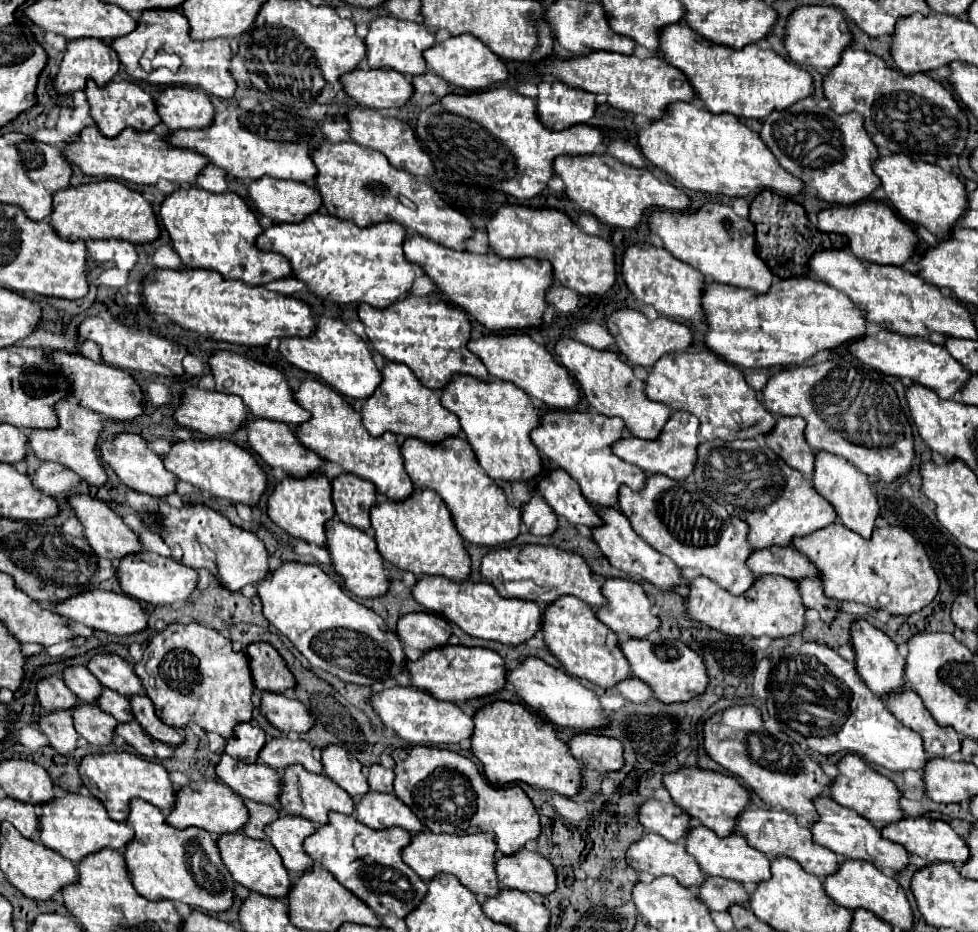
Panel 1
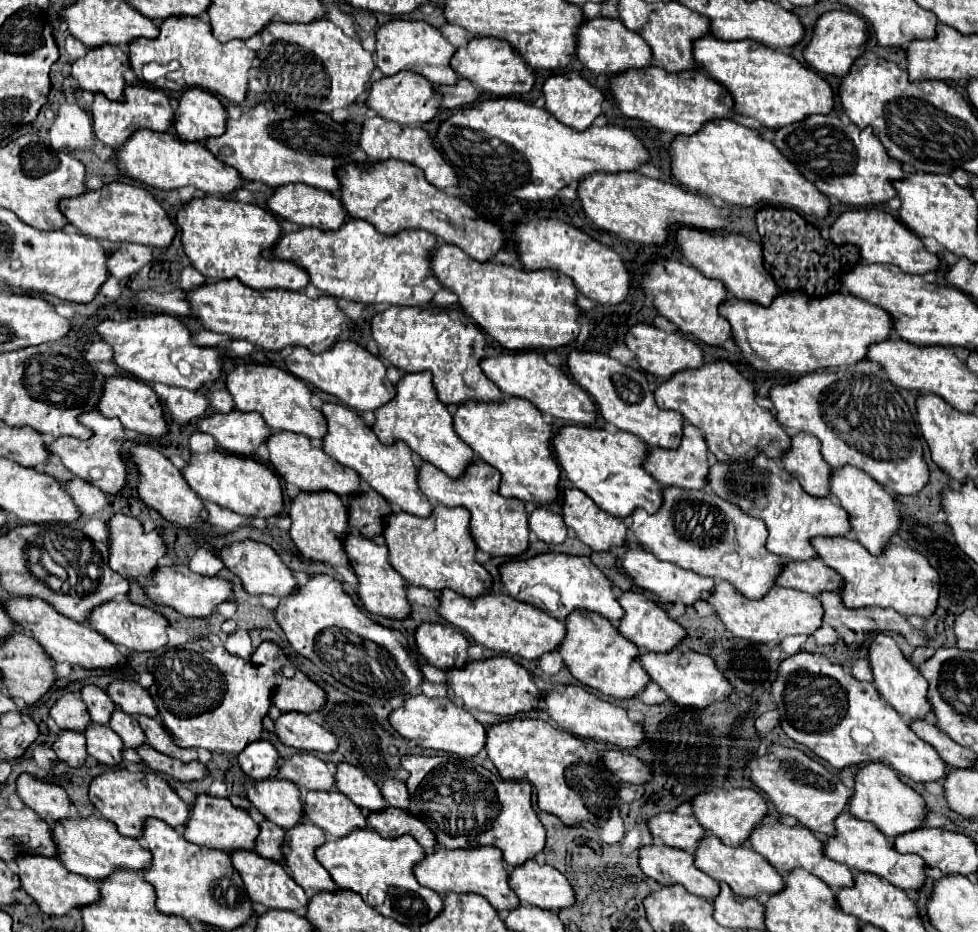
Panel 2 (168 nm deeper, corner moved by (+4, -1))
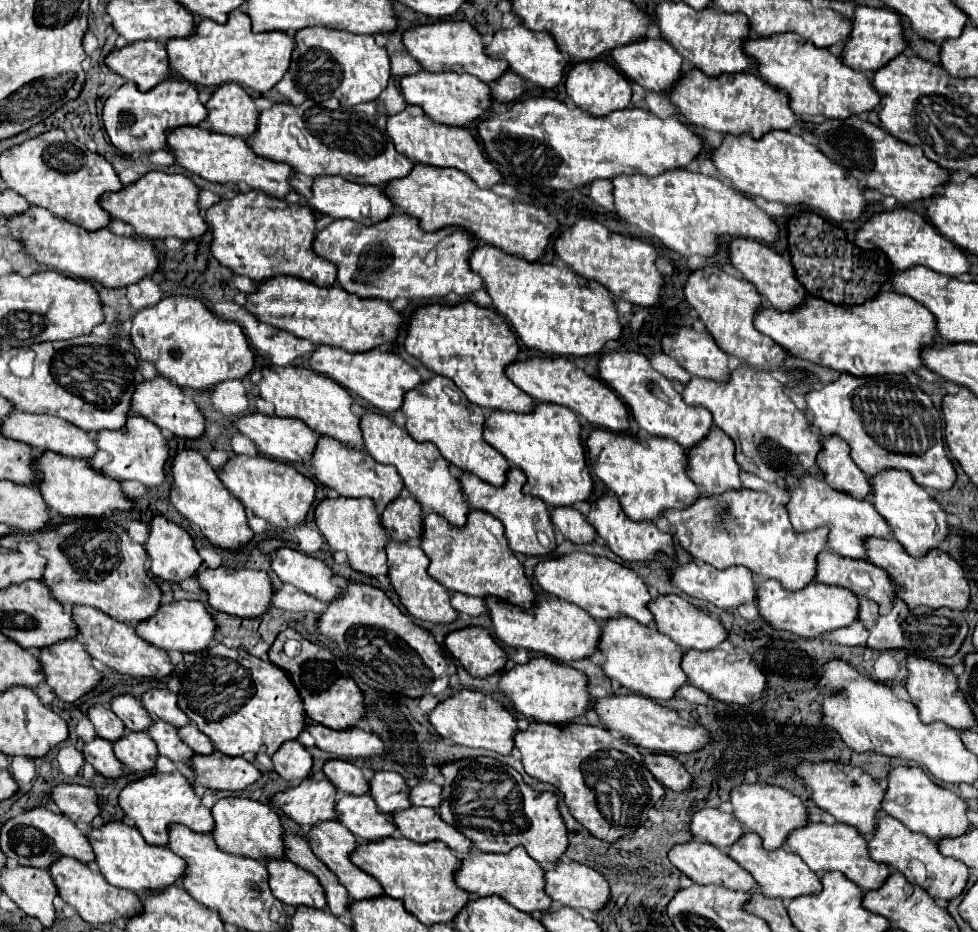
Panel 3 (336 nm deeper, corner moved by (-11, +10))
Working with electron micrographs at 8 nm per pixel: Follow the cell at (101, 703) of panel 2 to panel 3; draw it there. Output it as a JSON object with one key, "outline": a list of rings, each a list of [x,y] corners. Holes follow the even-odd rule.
{"outline":[[[131,694],[117,696],[111,702],[111,710],[123,720],[129,732],[147,732],[153,724],[153,718],[149,716],[149,712],[145,712],[143,704],[137,702]]]}

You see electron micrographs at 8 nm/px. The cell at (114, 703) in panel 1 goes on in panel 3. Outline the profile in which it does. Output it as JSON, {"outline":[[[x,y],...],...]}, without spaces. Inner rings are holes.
{"outline":[[[155,720],[153,726],[149,728],[149,736],[157,742],[157,748],[159,748],[159,754],[161,756],[165,756],[165,758],[169,758],[173,762],[179,762],[183,766],[191,766],[193,752],[179,738],[175,726],[165,724],[163,720]]]}

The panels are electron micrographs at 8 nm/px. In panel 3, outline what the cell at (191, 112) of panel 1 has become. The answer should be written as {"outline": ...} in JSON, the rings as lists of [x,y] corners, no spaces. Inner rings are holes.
{"outline":[[[223,84],[207,102],[207,120],[213,132],[249,138],[255,134],[259,110],[239,84]]]}

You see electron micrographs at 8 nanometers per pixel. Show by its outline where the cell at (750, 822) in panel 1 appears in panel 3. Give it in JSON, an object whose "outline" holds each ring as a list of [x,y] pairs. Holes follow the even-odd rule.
{"outline":[[[809,824],[807,828],[799,828],[791,832],[787,838],[787,844],[795,854],[799,854],[805,864],[815,872],[815,874],[825,874],[831,870],[843,872],[851,882],[855,882],[863,890],[877,890],[883,886],[887,876],[891,874],[891,868],[887,864],[879,864],[871,860],[867,852],[867,840],[859,834],[857,828],[849,824]]]}

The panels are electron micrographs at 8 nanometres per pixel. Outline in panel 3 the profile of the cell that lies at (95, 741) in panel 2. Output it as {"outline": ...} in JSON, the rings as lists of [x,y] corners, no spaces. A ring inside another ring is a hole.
{"outline":[[[127,732],[121,740],[113,744],[115,756],[131,772],[149,772],[157,762],[157,744],[145,732]]]}

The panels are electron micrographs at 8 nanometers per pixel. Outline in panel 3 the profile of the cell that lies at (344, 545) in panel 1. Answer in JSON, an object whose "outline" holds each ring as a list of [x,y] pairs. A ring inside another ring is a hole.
{"outline":[[[389,542],[387,544],[387,558],[389,558],[389,580],[395,588],[395,592],[401,598],[401,604],[407,608],[407,612],[419,620],[435,622],[435,624],[449,624],[457,618],[457,610],[451,606],[449,598],[451,594],[447,588],[443,588],[437,580],[433,580],[427,574],[429,558],[425,552],[417,546],[409,546],[407,542]]]}

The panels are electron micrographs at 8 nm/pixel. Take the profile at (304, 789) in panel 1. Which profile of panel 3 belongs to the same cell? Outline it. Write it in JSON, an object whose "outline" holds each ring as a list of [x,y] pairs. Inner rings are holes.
{"outline":[[[345,794],[337,802],[337,816],[343,826],[347,826],[357,840],[377,842],[389,836],[395,836],[397,826],[379,812],[377,804],[369,794],[351,796]]]}

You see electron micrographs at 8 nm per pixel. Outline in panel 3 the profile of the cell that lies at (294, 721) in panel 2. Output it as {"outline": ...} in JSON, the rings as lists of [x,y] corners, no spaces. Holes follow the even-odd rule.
{"outline":[[[311,724],[309,732],[315,738],[319,750],[335,754],[337,758],[343,758],[343,760],[385,756],[383,740],[379,740],[379,736],[365,732],[361,728],[331,730],[321,724]]]}

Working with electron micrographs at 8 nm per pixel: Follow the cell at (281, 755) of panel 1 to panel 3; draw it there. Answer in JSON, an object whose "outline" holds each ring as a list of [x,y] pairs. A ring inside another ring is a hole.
{"outline":[[[329,760],[323,766],[325,776],[329,782],[343,794],[353,794],[353,796],[363,796],[369,792],[369,782],[365,780],[363,772],[359,766],[347,760]]]}

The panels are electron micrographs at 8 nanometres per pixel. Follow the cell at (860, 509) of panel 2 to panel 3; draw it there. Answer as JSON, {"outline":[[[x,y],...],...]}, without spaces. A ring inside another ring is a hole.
{"outline":[[[901,470],[879,472],[879,476],[871,478],[871,486],[873,506],[891,526],[895,540],[899,540],[911,556],[921,556],[931,548],[939,548],[941,542],[949,536],[949,522],[945,510],[933,496],[929,496],[919,484],[915,484],[915,480],[907,476],[907,472]]]}

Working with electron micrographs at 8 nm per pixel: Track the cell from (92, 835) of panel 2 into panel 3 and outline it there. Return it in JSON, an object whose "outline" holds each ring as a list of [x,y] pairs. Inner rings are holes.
{"outline":[[[109,822],[101,828],[93,828],[89,832],[89,842],[95,852],[95,862],[105,880],[115,888],[131,890],[137,896],[145,896],[147,892],[161,892],[185,876],[187,864],[181,856],[173,854],[165,846],[147,844],[137,828],[131,828],[125,822]]]}

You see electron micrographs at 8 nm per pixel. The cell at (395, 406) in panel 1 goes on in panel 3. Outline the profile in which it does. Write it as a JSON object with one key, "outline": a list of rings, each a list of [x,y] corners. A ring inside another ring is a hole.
{"outline":[[[433,376],[429,382],[405,394],[403,414],[407,416],[407,432],[417,442],[431,442],[439,448],[445,460],[463,472],[471,472],[491,486],[503,486],[507,480],[509,462],[483,440],[485,410],[471,404],[463,392],[445,376]]]}

